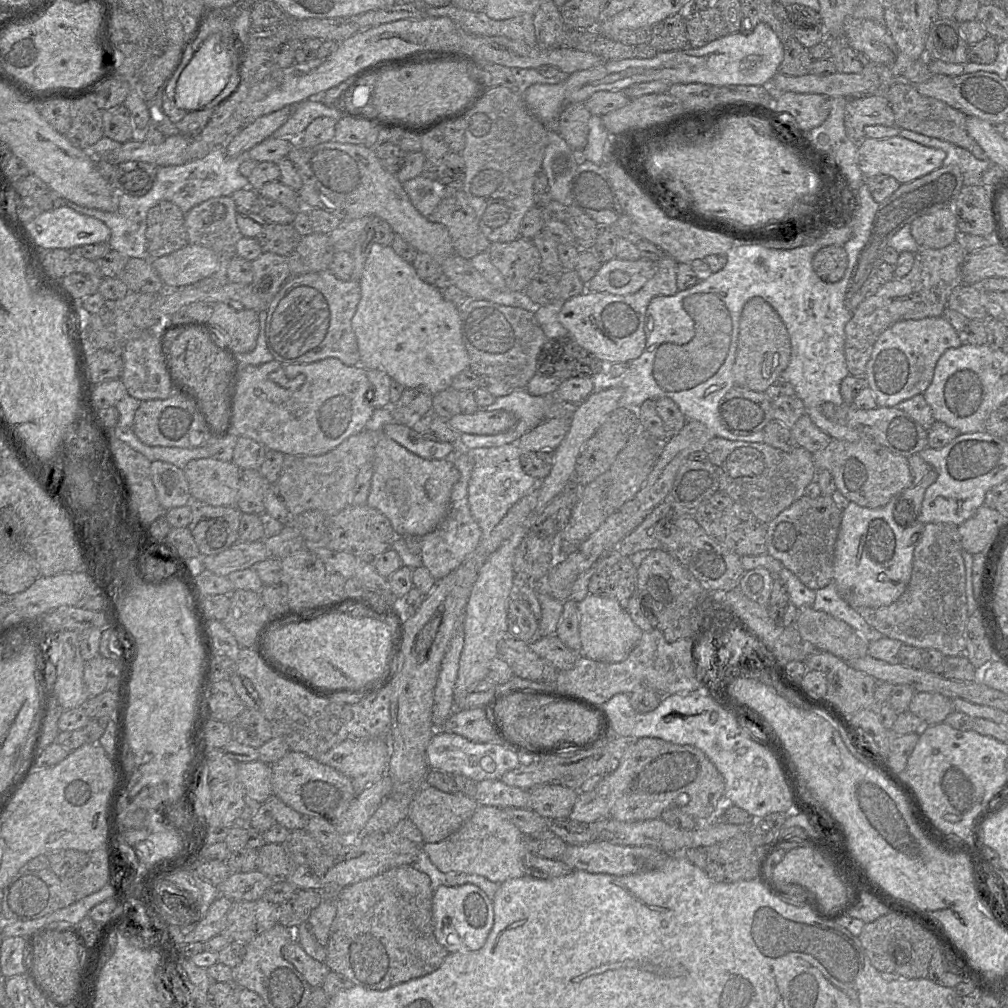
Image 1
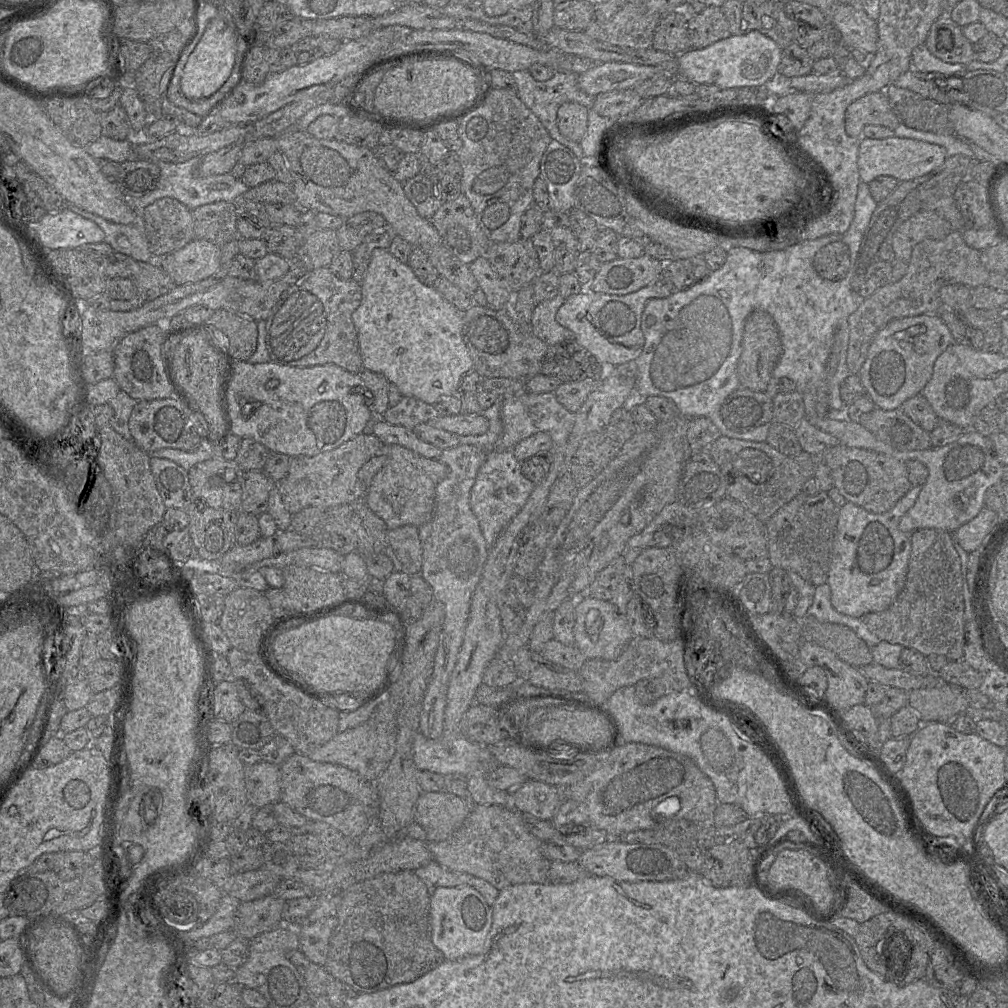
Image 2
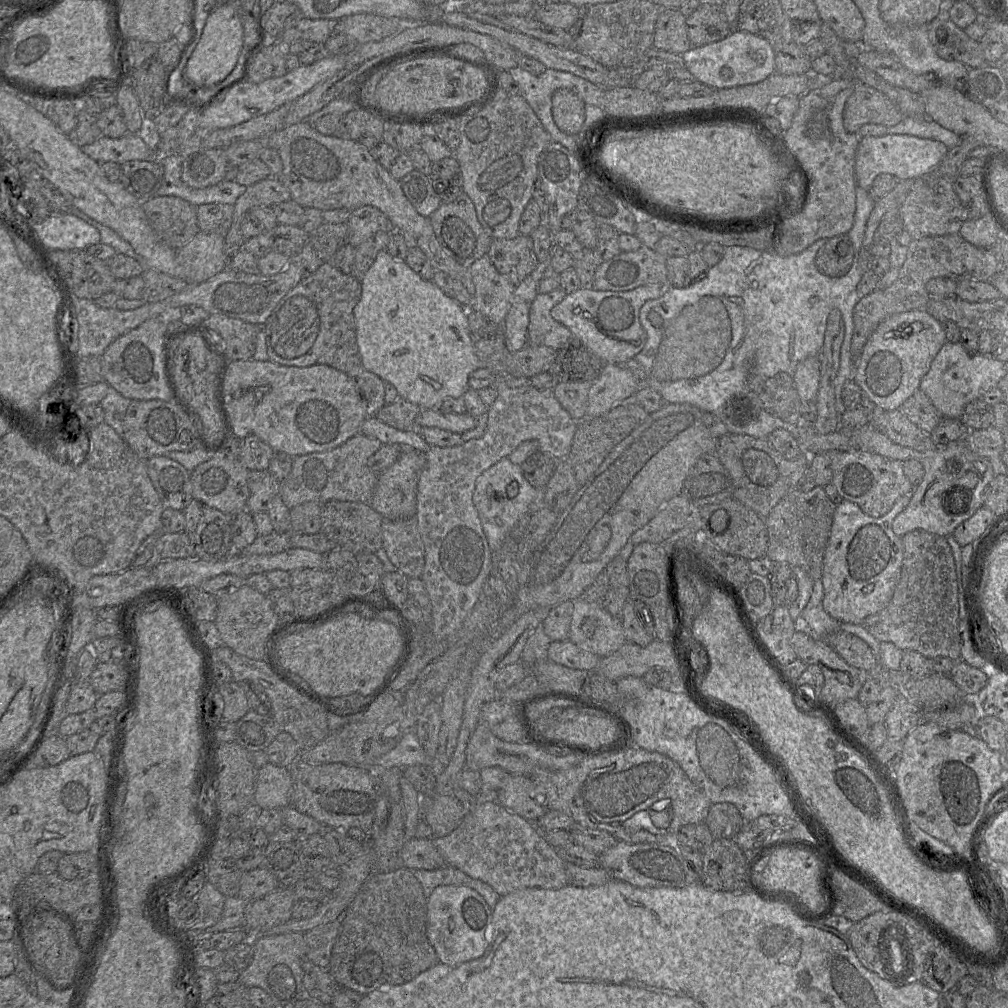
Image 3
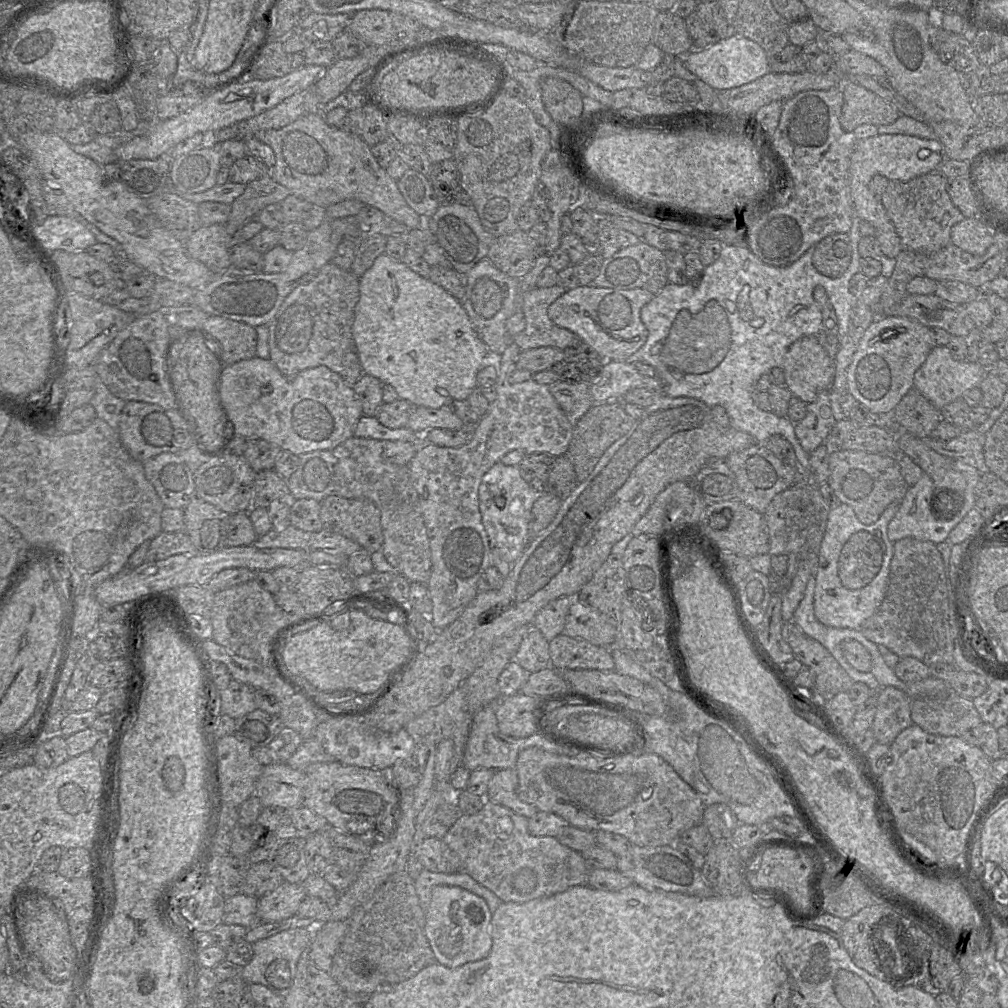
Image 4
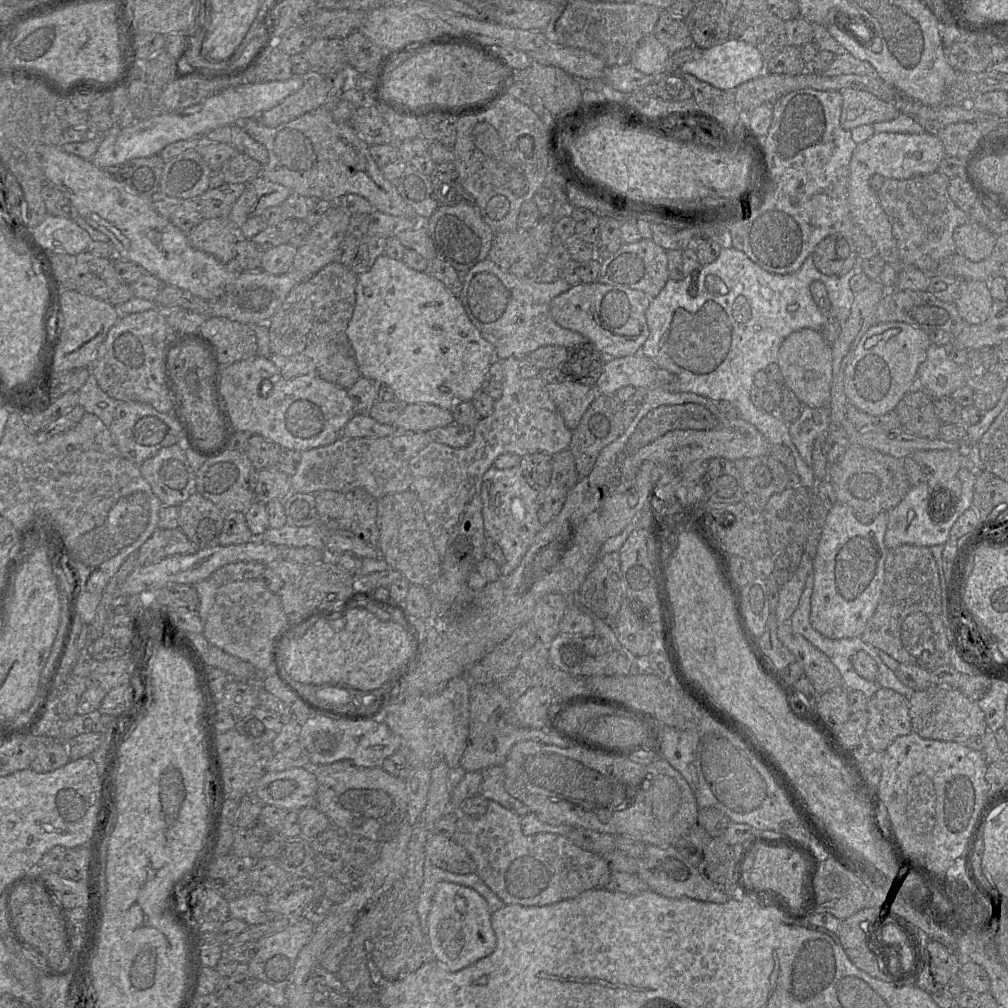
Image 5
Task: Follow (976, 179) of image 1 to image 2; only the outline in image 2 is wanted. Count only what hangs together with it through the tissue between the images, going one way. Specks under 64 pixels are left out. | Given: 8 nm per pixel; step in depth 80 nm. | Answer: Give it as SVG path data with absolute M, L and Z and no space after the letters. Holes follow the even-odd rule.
M900 123L893 131L894 136L896 137L920 140L944 147L947 157L961 154L974 159L969 144L954 134L937 134L928 131L916 130L907 127L902 123Z

